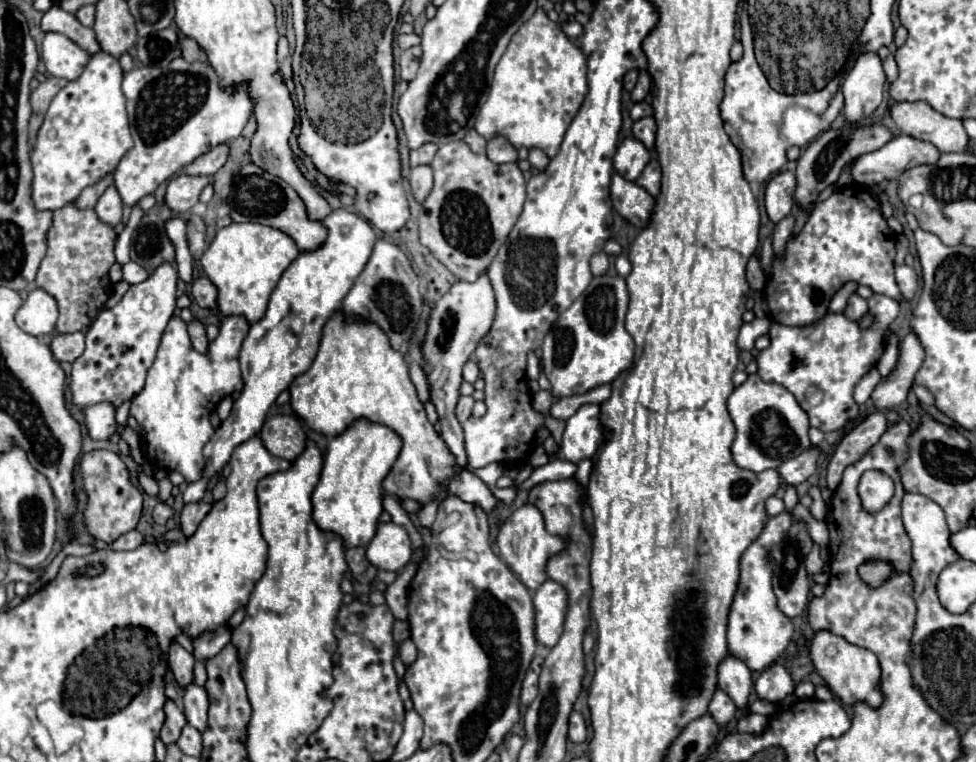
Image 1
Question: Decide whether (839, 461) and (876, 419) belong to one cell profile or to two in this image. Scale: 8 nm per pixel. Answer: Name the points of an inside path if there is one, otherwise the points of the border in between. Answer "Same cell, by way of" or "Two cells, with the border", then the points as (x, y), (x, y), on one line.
Same cell, by way of (839, 453), (853, 435)

